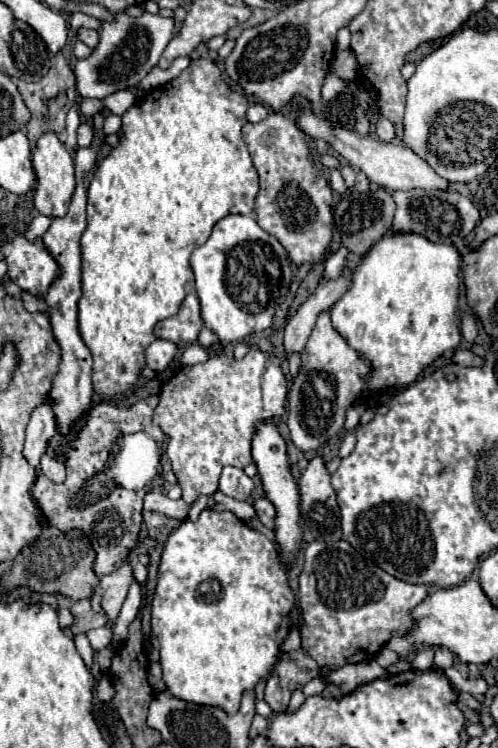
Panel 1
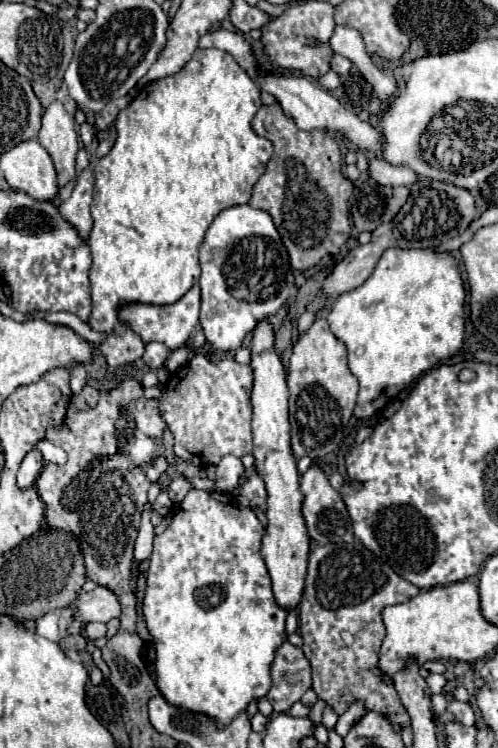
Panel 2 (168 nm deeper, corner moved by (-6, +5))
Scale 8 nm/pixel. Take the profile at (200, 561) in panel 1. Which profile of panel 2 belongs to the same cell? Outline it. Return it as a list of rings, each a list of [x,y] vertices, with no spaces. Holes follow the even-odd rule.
[[[191,490],[183,498],[183,502],[173,506],[171,522],[165,528],[165,532],[155,536],[153,552],[149,556],[147,590],[145,590],[145,598],[143,598],[143,616],[147,622],[147,630],[153,636],[153,646],[155,646],[155,684],[161,690],[161,696],[171,706],[177,706],[177,708],[183,708],[189,712],[197,712],[197,714],[205,714],[217,724],[217,728],[225,728],[237,714],[241,714],[249,706],[251,700],[261,700],[267,696],[267,692],[271,688],[269,668],[275,658],[275,650],[277,650],[277,646],[281,646],[281,642],[287,640],[287,634],[285,634],[287,612],[283,608],[279,608],[273,598],[271,578],[269,578],[269,572],[267,572],[265,562],[259,552],[263,534],[265,534],[265,526],[259,522],[259,518],[255,516],[255,512],[251,508],[245,508],[237,502],[223,502],[223,492]]]

